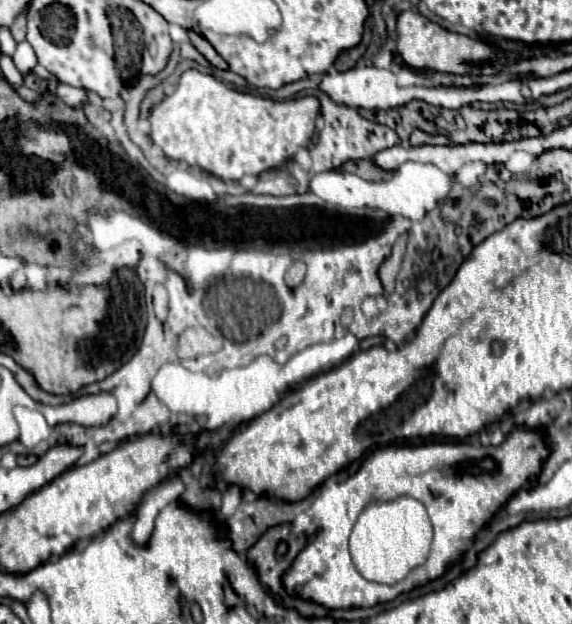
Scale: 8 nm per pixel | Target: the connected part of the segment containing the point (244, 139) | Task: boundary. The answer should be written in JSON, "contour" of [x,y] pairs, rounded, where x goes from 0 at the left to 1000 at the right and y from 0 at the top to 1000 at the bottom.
{"contour":[[[329,111],[308,146],[266,175],[266,226],[297,255],[346,264],[385,287],[416,290],[427,280],[483,271],[514,252],[517,236],[542,226],[556,178],[559,162],[552,155],[476,162],[416,149],[371,120]]]}

